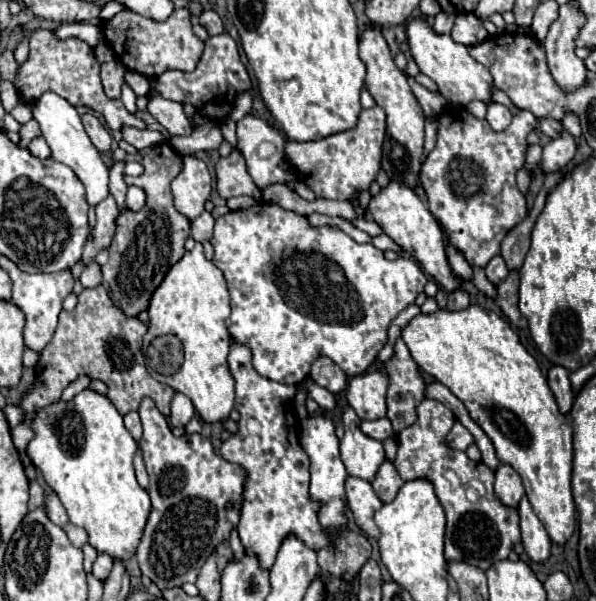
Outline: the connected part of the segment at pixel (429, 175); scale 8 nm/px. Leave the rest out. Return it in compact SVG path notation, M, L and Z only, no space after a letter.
M449 109L449 111L455 111L455 113L439 115L441 127L439 127L437 145L423 161L421 183L425 189L425 201L429 205L429 211L441 223L449 245L455 247L457 251L461 251L469 265L485 267L491 261L491 257L501 253L503 237L517 223L521 223L521 219L527 215L525 195L517 189L515 173L525 163L527 135L529 135L529 131L533 131L537 127L537 119L529 111L519 111L505 131L495 133L495 131L491 131L487 121L475 119L471 115L469 115L469 121L461 121L457 109Z

